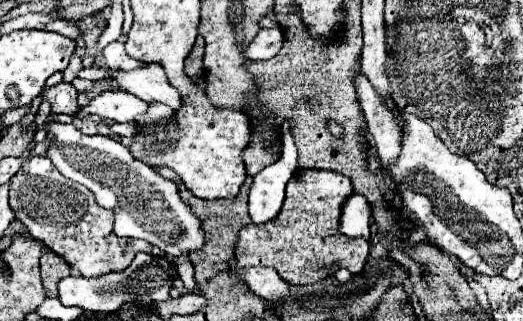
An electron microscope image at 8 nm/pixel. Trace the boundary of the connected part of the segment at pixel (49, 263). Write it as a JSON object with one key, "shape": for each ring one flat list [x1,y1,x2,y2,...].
{"shape":[[46,249,44,255,42,255,42,261,40,261,40,269,46,271,46,295,48,297,56,297,56,289,58,289,58,281,66,275,70,275,70,265,58,257,54,251]]}

